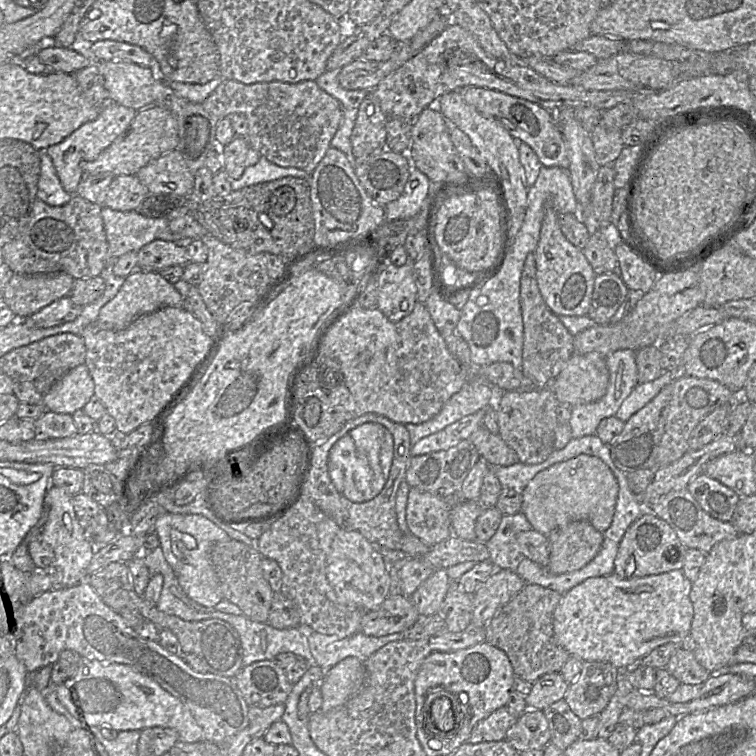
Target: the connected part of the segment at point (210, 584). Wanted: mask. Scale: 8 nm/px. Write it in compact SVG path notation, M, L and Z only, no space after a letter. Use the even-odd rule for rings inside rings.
M165 513L156 521L155 532L160 539L164 557L172 567L185 594L202 606L214 608L224 598L211 562L211 550L216 543L231 539L229 535L209 519L198 514Z

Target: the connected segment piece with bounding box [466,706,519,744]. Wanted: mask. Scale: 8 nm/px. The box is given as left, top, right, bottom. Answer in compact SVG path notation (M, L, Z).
M507 706L500 707L474 726L466 742L475 744L503 740L518 716L512 714Z

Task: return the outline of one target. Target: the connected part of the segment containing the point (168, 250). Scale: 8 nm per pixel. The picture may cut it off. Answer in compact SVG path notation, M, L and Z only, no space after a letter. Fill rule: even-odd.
M154 240L137 251L137 269L157 272L171 266L185 266L189 262L187 248L178 246L174 241Z

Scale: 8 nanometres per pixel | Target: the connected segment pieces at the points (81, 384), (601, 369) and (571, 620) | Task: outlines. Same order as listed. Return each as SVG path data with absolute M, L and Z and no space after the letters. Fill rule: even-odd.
M81 364L57 380L43 395L45 410L72 415L82 409L94 395L94 382L85 364Z
M598 353L573 354L563 370L546 387L549 387L559 403L568 403L571 407L596 402L601 399L609 385L609 371L604 356Z
M682 569L629 579L615 573L589 578L563 594L554 612L554 638L571 657L584 662L607 662L620 670L630 670L661 645L670 642L686 644L689 641L694 616L690 599L692 585Z

